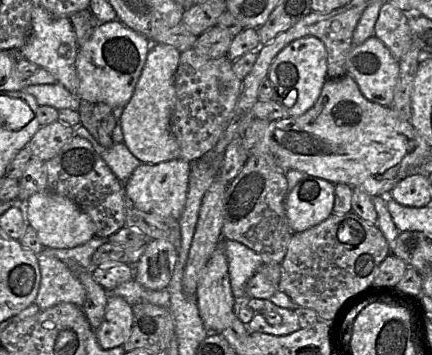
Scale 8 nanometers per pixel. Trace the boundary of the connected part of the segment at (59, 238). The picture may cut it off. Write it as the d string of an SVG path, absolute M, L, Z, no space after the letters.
M49 190L41 191L30 196L25 202L20 202L24 207L27 223L32 227L45 248L73 248L87 243L95 236L95 226L91 218L72 200L58 195Z

